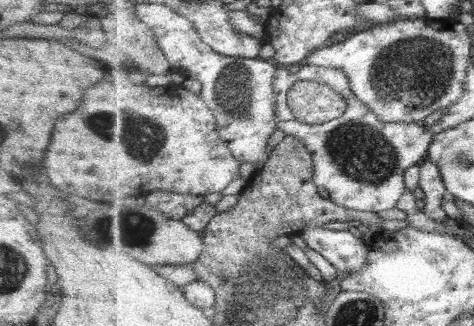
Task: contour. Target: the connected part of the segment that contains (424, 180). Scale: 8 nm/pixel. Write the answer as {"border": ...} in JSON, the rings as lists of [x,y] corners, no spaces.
{"border":[[[424,160],[421,164],[420,171],[420,188],[425,194],[425,214],[429,214],[433,220],[442,222],[447,220],[448,216],[443,210],[443,196],[446,189],[439,166],[431,160]]]}

